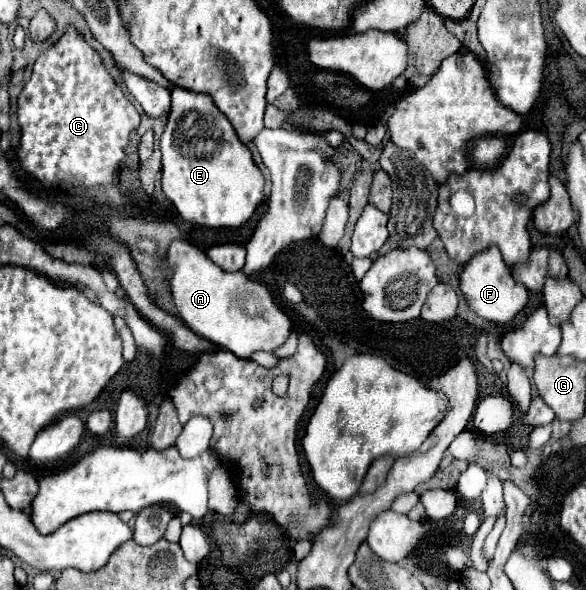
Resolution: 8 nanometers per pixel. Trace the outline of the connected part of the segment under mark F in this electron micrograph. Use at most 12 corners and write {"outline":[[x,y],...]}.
{"outline":[[494,247],[462,265],[468,307],[498,325],[528,303]]}

